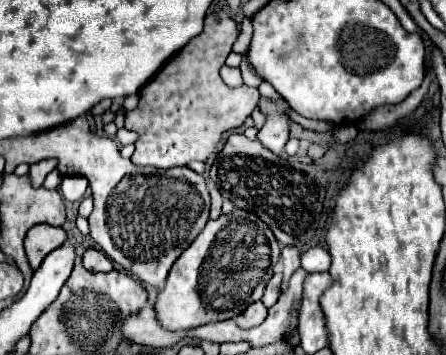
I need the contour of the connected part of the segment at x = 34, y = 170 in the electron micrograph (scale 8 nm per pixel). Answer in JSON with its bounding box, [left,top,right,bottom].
[30,158,56,188]

